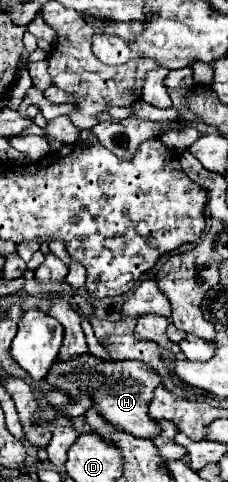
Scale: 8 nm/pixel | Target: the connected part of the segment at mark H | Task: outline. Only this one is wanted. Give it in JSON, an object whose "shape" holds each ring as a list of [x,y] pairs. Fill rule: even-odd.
{"shape":[[[86,352],[78,358],[56,360],[44,380],[50,388],[56,388],[70,398],[88,394],[94,402],[92,408],[122,432],[128,432],[136,438],[154,438],[160,434],[160,426],[156,426],[156,422],[148,416],[148,404],[152,400],[154,388],[160,386],[162,380],[140,360],[102,360]]]}

